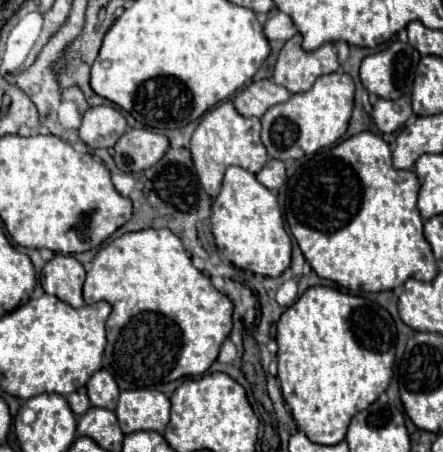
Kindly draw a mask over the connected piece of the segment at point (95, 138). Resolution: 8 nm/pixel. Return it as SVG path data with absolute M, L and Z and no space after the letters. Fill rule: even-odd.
M99 105L85 111L83 123L79 127L79 139L89 147L109 149L125 131L127 121L117 109Z

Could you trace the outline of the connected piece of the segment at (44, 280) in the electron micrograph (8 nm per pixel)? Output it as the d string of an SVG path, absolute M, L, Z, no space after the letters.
M55 255L41 271L41 285L45 293L59 297L71 307L83 307L83 281L85 269L71 255Z

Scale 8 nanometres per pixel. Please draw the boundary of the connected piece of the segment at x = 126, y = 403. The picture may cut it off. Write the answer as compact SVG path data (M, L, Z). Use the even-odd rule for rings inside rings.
M135 389L123 391L115 409L121 431L157 431L163 433L169 423L169 399L159 391Z

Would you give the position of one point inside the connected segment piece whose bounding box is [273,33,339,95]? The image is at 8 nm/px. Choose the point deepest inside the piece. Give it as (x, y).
(296, 70)

